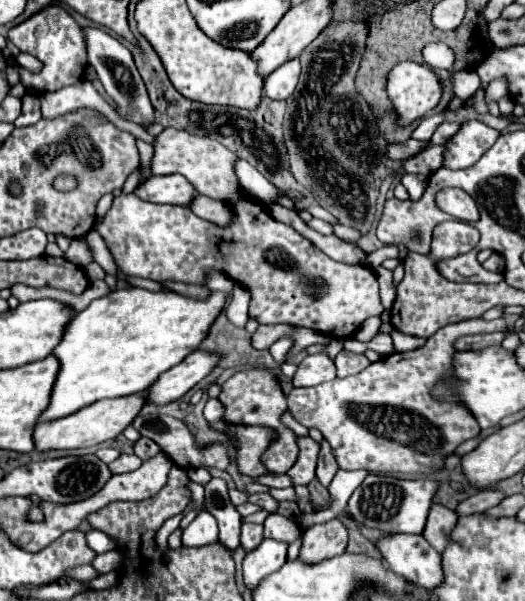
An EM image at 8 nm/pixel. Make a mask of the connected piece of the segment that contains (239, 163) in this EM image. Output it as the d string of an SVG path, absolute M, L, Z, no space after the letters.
M236 160L234 170L238 176L238 182L244 186L244 190L256 198L260 198L266 204L274 204L276 196L282 196L282 190L278 190L274 184L270 184L260 172L256 172L246 160Z

